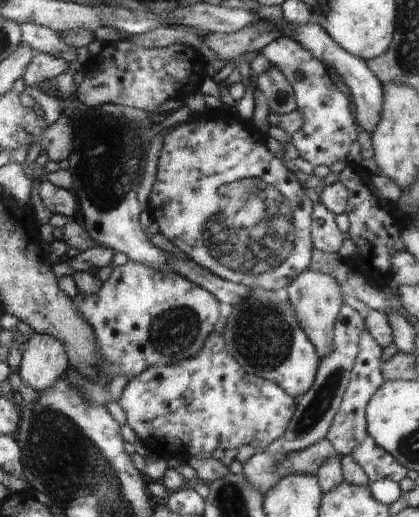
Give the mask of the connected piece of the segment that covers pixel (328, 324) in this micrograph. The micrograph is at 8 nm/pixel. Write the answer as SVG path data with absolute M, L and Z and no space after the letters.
M308 268L286 286L286 291L288 291L289 295L288 302L293 307L300 327L314 345L316 353L320 357L328 355L328 351L332 349L334 323L336 323L340 308L344 304L343 294L345 288L343 284L336 281L328 273L320 273Z

